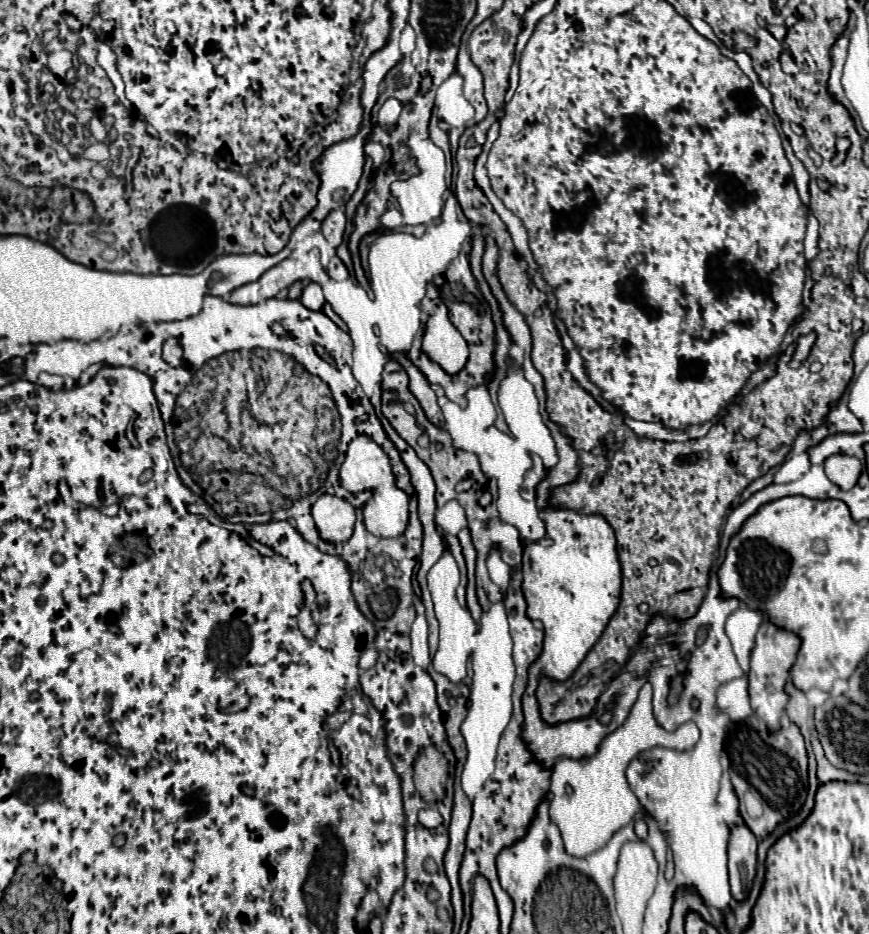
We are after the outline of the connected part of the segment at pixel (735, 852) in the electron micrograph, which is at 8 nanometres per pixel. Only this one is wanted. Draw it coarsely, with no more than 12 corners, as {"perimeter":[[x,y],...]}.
{"perimeter":[[747,825],[729,837],[729,883],[737,901],[755,877],[757,837]]}

